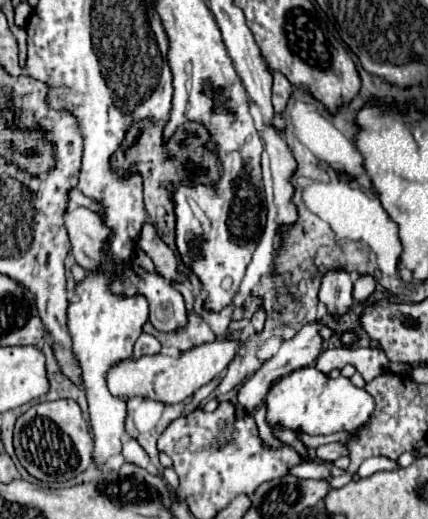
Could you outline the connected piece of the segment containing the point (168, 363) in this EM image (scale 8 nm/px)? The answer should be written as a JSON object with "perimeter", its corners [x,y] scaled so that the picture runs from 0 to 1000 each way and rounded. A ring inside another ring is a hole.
{"perimeter":[[[528,647],[500,659],[481,659],[472,667],[453,667],[425,678],[416,690],[360,682],[360,686],[336,686],[327,694],[294,694],[271,701],[252,717],[252,748],[266,763],[280,763],[290,771],[332,763],[332,767],[374,771],[383,778],[416,778],[439,763],[449,763],[449,755],[458,755],[467,744],[505,728],[514,717],[523,717],[537,694],[556,682],[556,674],[561,674],[561,659]]]}

